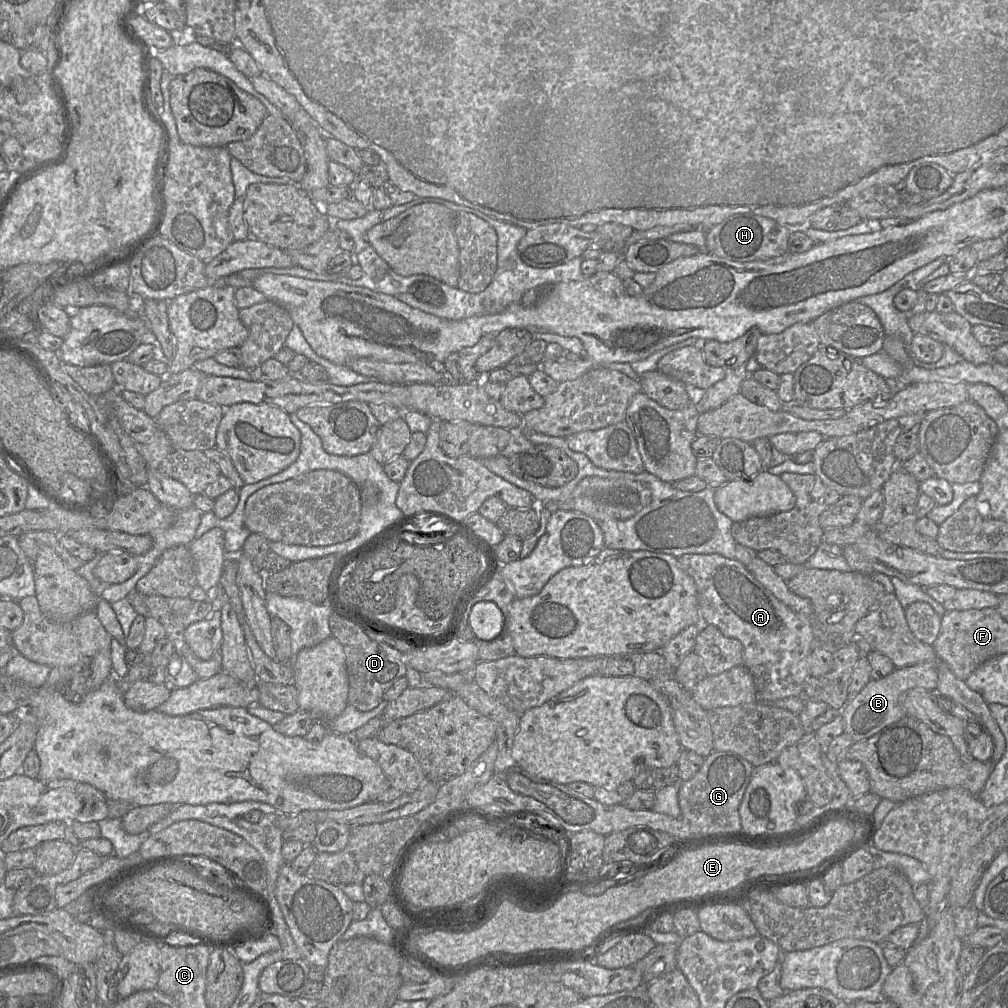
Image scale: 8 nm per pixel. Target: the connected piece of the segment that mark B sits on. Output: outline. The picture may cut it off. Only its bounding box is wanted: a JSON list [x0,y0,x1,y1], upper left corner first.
[838,662,937,742]

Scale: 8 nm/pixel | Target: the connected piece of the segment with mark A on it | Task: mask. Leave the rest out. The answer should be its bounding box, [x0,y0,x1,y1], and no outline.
[677,554,815,703]

